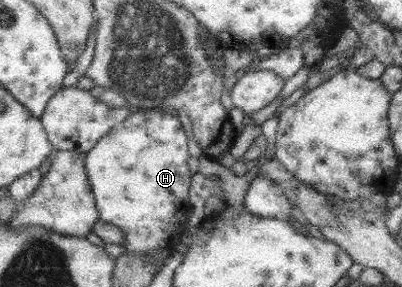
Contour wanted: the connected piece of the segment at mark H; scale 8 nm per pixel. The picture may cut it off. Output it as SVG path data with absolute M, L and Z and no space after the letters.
M138 109L134 110L133 114L127 121L123 121L114 130L106 135L101 142L95 146L95 149L88 152L87 156L87 171L90 173L91 183L94 184L94 192L98 199L99 209L102 211L102 219L109 223L118 225L125 230L125 234L128 238L128 243L124 247L124 251L131 251L142 255L142 257L151 257L162 261L165 266L165 260L171 257L176 251L177 245L180 243L180 237L183 236L186 224L193 213L193 203L191 203L191 189L193 189L193 177L195 173L191 171L189 167L189 135L181 123L181 119L177 116L169 114L164 110L153 110L153 109Z

